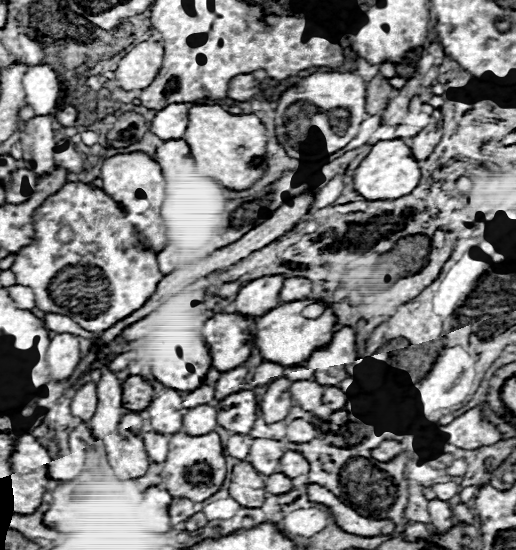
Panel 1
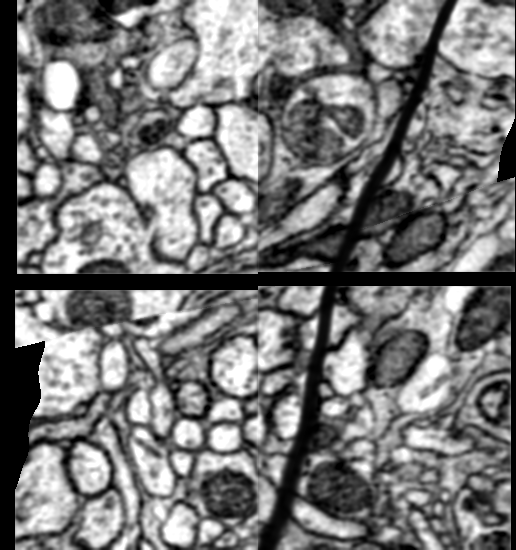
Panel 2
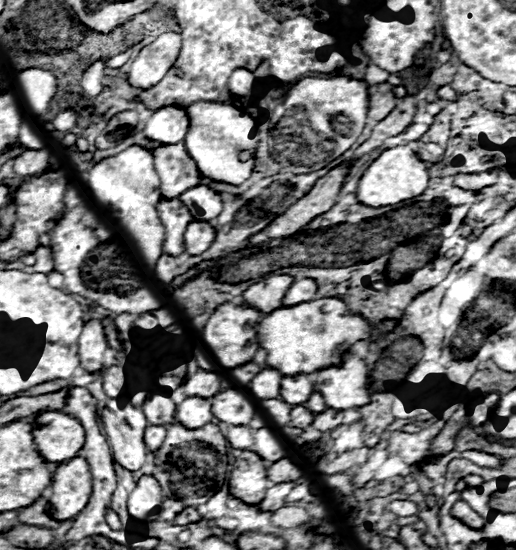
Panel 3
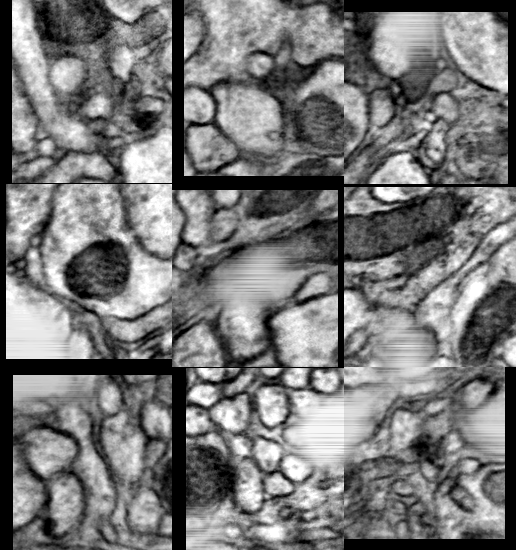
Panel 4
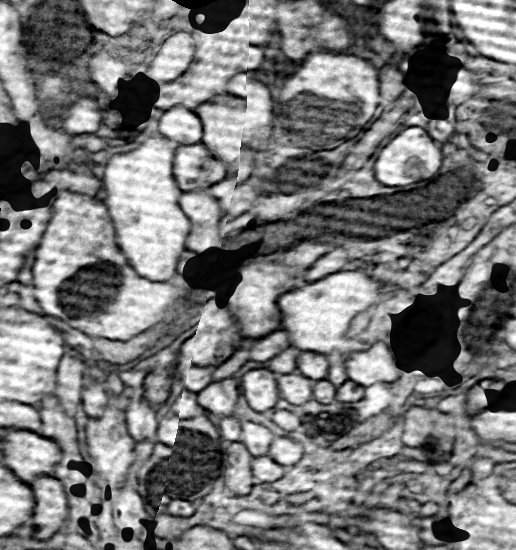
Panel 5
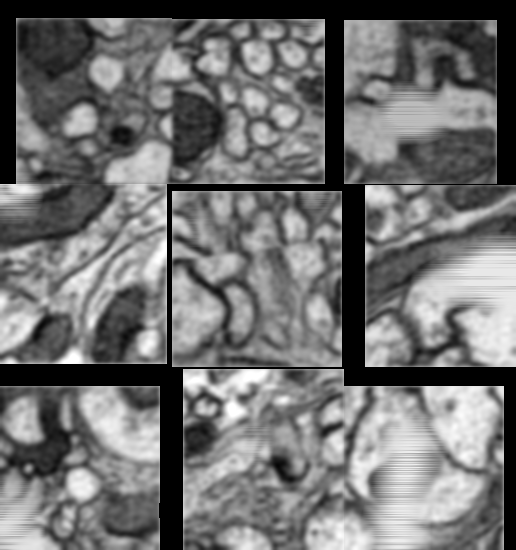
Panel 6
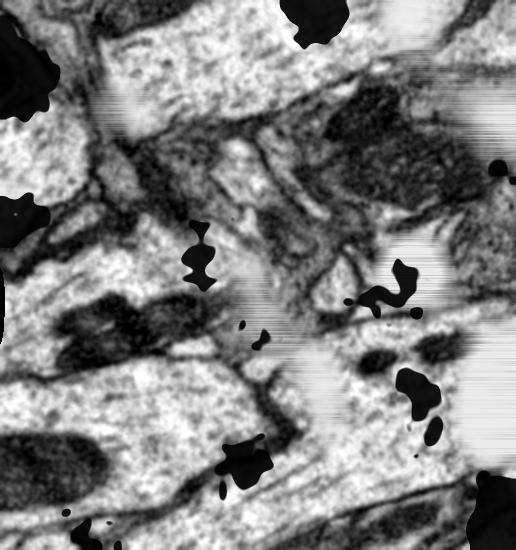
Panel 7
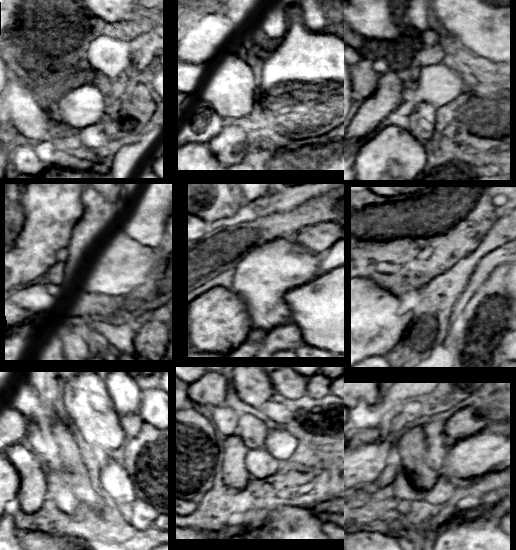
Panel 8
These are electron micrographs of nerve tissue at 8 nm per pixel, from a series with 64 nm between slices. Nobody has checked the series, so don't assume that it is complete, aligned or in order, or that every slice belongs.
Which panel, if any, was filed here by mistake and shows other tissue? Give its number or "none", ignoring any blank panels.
7

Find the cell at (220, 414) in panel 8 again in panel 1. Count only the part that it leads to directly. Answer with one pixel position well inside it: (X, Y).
(238, 447)

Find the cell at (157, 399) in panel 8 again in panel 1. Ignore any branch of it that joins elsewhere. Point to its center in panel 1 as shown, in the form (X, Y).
(203, 420)

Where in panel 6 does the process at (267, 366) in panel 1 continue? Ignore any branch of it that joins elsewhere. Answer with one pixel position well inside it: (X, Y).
(243, 30)

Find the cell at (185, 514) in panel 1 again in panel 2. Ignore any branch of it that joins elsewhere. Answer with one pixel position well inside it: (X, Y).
(208, 529)

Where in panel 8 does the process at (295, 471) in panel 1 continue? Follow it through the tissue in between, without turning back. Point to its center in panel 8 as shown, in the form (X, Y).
(280, 442)

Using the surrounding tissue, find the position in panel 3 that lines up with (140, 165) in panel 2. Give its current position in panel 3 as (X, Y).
(108, 173)

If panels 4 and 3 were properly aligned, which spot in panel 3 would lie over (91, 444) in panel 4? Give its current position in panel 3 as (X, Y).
(95, 425)

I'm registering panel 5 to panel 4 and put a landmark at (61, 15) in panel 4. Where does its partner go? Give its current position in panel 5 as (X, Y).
(47, 30)

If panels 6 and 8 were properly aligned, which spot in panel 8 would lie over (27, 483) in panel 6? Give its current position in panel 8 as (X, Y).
(380, 79)

